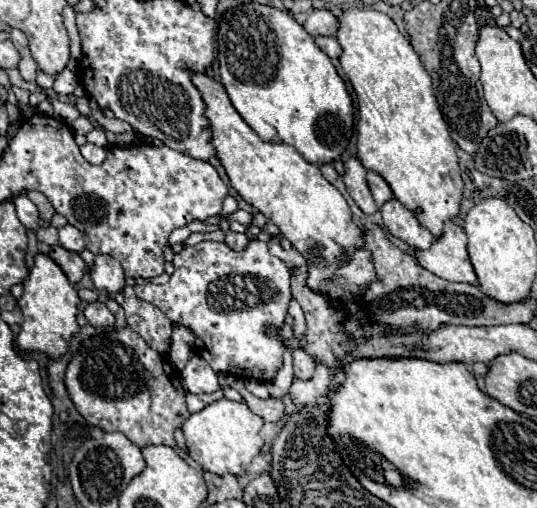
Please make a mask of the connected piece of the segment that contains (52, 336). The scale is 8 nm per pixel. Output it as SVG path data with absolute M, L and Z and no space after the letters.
M38 252L34 258L34 266L28 278L24 280L24 294L18 300L18 306L24 314L22 332L16 338L18 346L22 350L40 350L50 358L62 356L68 348L72 334L78 332L78 322L76 322L78 304L80 298L72 288L72 284L68 282L62 268L48 254Z

